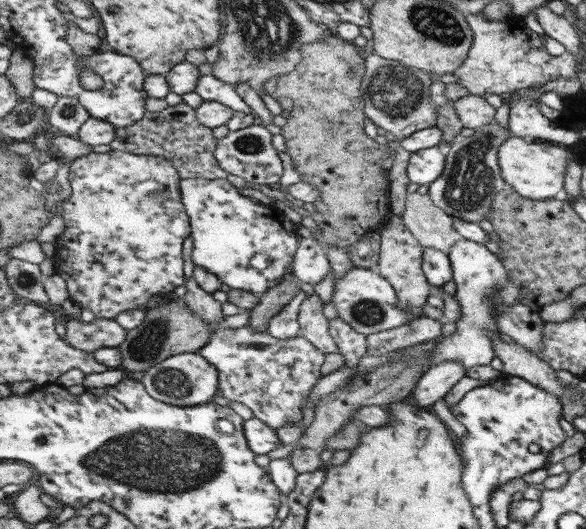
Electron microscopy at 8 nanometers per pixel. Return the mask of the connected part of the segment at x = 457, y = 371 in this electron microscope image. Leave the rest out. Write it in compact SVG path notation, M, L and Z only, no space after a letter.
M442 361L429 367L412 389L411 403L426 408L444 397L445 393L465 375L466 369L456 361Z

